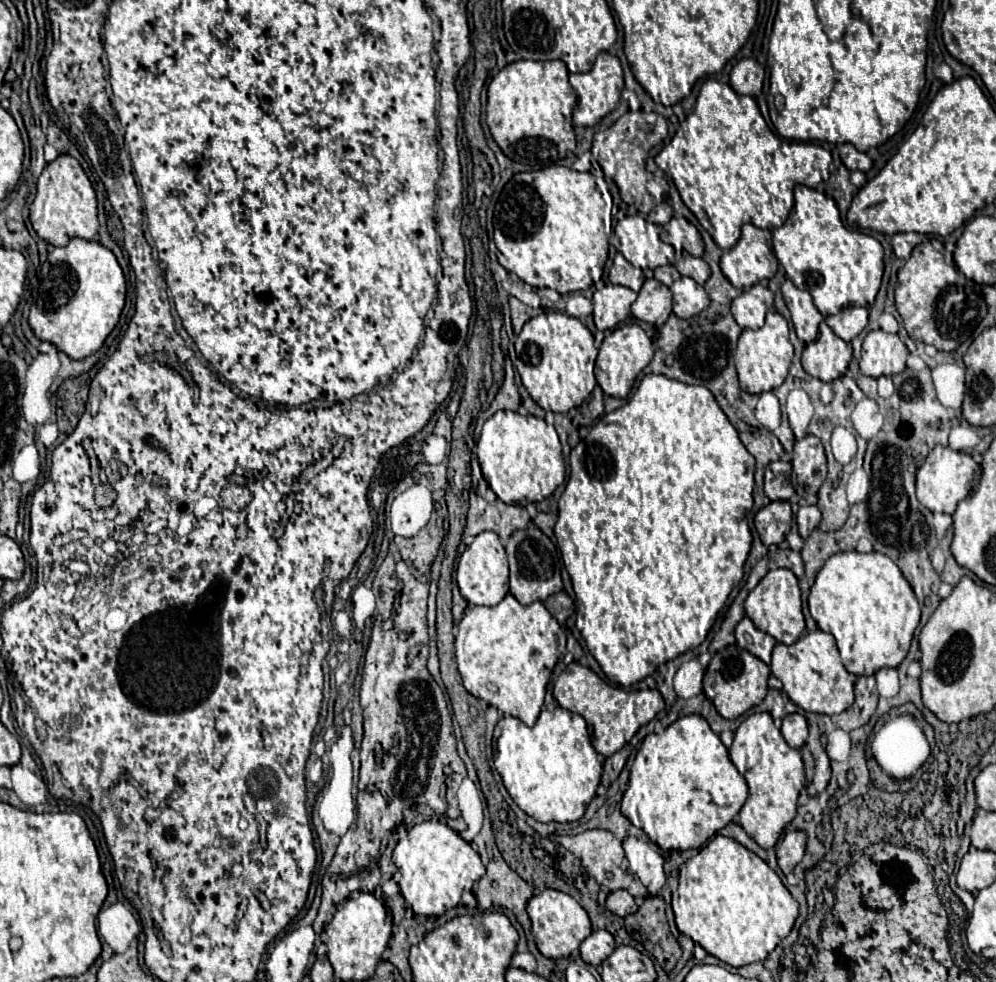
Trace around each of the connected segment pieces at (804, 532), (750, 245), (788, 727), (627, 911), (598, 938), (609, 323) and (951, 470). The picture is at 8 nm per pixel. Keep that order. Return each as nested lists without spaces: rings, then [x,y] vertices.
[[[800,506],[796,514],[796,522],[798,522],[798,534],[806,540],[820,524],[820,510],[816,506],[806,506],[806,508]]]
[[[744,224],[736,246],[722,254],[720,268],[724,276],[740,290],[762,280],[770,280],[778,270],[778,258],[772,250],[770,230]]]
[[[788,714],[782,720],[782,736],[784,740],[792,746],[792,748],[800,748],[804,746],[806,738],[808,738],[808,724],[806,718],[802,714]]]
[[[626,890],[610,892],[608,898],[606,898],[606,908],[608,908],[612,914],[620,916],[620,918],[638,912],[638,904],[636,904],[634,896],[630,896]]]
[[[608,930],[592,932],[580,946],[580,956],[586,964],[600,966],[616,948],[616,942]]]
[[[606,284],[594,292],[594,324],[598,330],[612,330],[630,316],[630,306],[636,300],[636,292],[626,286]]]
[[[936,446],[926,462],[920,466],[916,474],[916,496],[922,506],[926,506],[930,512],[946,512],[954,514],[960,500],[964,500],[972,490],[972,480],[978,464],[972,460],[970,454],[954,452],[946,446]]]

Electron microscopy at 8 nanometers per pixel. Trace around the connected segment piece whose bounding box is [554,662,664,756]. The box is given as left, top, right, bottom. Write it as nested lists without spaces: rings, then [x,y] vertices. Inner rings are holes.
[[[578,662],[568,664],[566,670],[556,678],[554,698],[562,708],[580,714],[586,720],[592,730],[594,750],[602,756],[612,756],[618,752],[632,740],[640,726],[648,724],[658,714],[658,710],[664,708],[664,700],[658,690],[620,690]]]

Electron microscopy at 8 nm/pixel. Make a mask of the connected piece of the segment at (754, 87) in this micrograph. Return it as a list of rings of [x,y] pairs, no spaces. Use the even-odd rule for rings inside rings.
[[[743,58],[730,72],[730,86],[742,96],[760,96],[764,82],[764,68],[752,58]]]

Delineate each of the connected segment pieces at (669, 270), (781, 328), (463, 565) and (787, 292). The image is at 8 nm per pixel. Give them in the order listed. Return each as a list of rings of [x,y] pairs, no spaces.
[[[668,264],[668,266],[660,266],[660,268],[656,268],[656,270],[654,270],[654,278],[660,280],[662,284],[670,286],[676,278],[680,278],[680,274],[678,274],[678,270],[676,270],[672,264]]]
[[[770,310],[766,314],[766,324],[762,328],[744,330],[740,334],[738,350],[736,350],[736,370],[738,370],[740,388],[748,394],[760,394],[778,388],[788,376],[792,356],[794,356],[794,348],[788,340],[788,324],[776,310]]]
[[[480,532],[474,542],[462,552],[458,568],[456,568],[456,582],[460,594],[470,604],[480,606],[496,606],[508,594],[508,560],[502,542],[494,532]]]
[[[790,280],[782,284],[782,294],[792,314],[792,324],[798,338],[804,344],[810,344],[818,336],[818,326],[824,320],[824,316],[814,306],[812,296],[806,290],[798,290]]]

